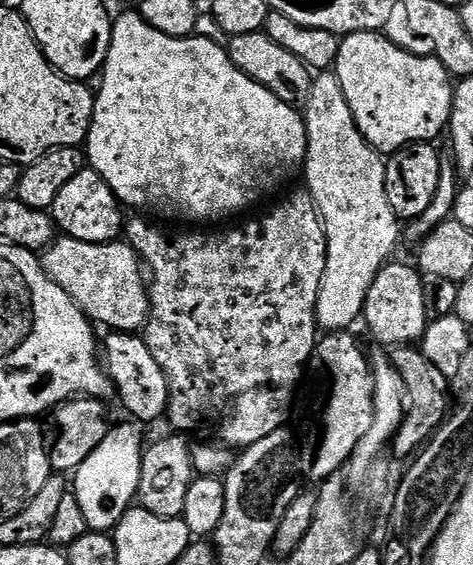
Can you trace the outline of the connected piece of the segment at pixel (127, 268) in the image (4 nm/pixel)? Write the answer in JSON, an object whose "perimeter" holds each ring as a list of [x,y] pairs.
{"perimeter":[[[66,235],[56,236],[49,248],[42,250],[41,260],[47,276],[77,303],[77,307],[91,318],[96,326],[108,325],[108,330],[120,333],[138,334],[147,324],[147,315],[151,312],[149,281],[145,276],[145,266],[136,253],[135,248],[122,240],[109,243],[85,243],[81,239],[73,239]]]}

